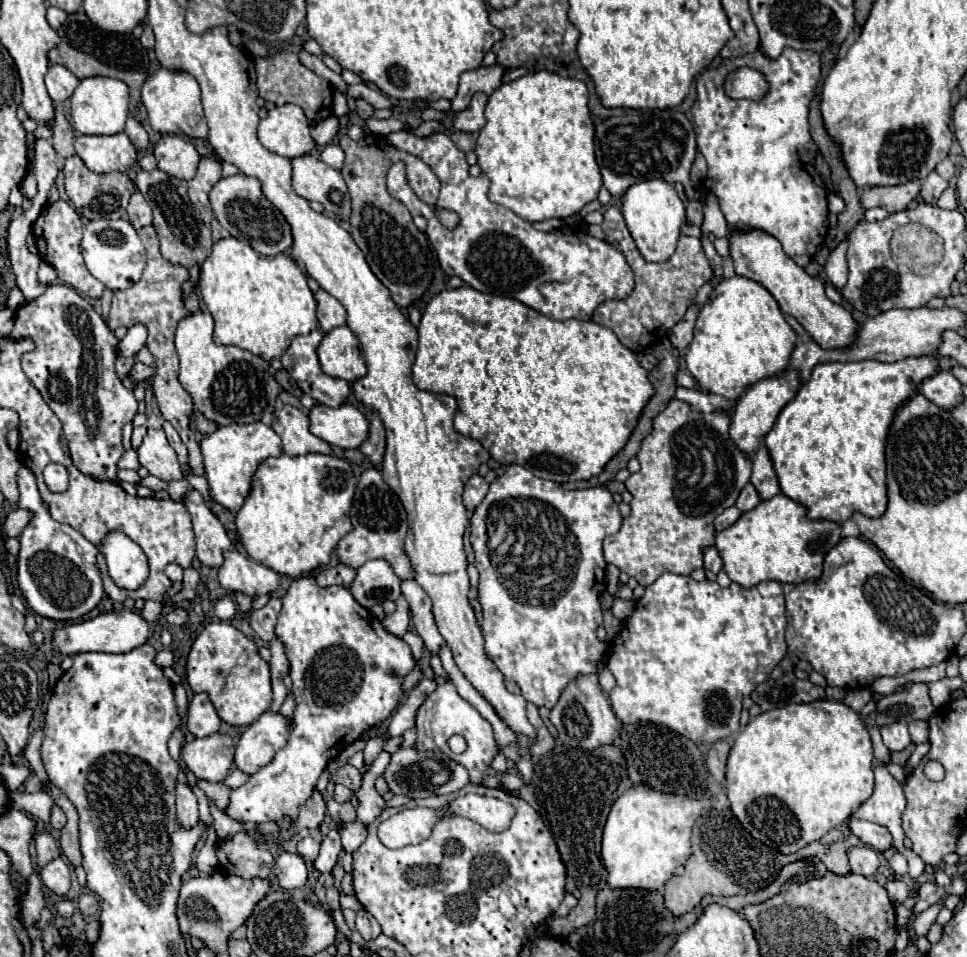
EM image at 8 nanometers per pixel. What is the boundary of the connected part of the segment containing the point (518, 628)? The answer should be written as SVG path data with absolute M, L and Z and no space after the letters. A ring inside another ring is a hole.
M510 465L504 475L490 483L488 495L470 517L470 541L480 571L478 601L484 615L486 655L504 679L514 681L522 697L536 707L552 709L560 691L576 675L596 671L596 663L604 667L606 643L596 639L596 629L602 625L600 581L604 581L606 569L602 541L620 525L622 515L606 487L564 491L560 484L544 481L520 465Z

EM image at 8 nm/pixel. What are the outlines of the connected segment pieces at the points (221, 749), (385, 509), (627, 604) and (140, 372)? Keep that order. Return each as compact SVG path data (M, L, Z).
M222 733L194 739L184 745L182 759L196 779L224 781L234 761L234 743Z
M368 469L362 473L358 487L356 487L354 503L350 509L350 521L352 521L354 529L346 537L342 537L338 543L338 555L344 565L358 569L360 565L364 565L370 559L388 559L388 563L392 563L392 567L394 567L396 575L400 575L400 579L414 579L416 571L414 571L408 555L404 553L408 517L406 517L406 511L404 511L400 499L384 483L378 469Z
M614 597L614 605L612 605L614 617L618 617L620 621L624 621L624 619L630 617L632 611L634 611L634 603L632 603L632 601L624 601L624 599L620 599L620 597Z
M136 363L136 365L132 367L132 371L130 371L130 377L136 379L136 381L142 381L142 379L152 377L154 371L156 371L154 367L148 367L148 365L144 365L144 363Z

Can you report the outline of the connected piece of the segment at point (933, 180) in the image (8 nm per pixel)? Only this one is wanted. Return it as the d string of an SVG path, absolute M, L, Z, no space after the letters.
M932 171L932 173L924 179L922 189L920 189L920 195L922 195L922 199L924 199L926 203L934 205L946 187L948 187L948 183L946 183L936 171Z

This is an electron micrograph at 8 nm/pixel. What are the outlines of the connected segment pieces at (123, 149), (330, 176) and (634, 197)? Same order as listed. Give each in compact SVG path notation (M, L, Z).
M116 133L110 137L80 135L74 141L74 149L84 165L94 173L124 173L138 161L138 153L126 133Z
M300 155L292 159L292 189L308 199L318 201L330 213L338 213L342 223L350 217L350 195L342 173L328 167L320 157Z
M650 179L632 185L622 195L622 213L632 239L636 241L636 247L646 261L664 263L672 257L680 237L680 227L686 219L686 209L670 183L664 183L662 179Z

